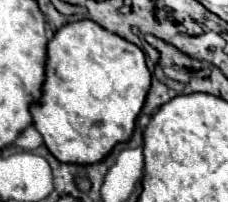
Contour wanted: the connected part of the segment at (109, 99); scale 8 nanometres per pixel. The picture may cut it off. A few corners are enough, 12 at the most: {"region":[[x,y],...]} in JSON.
{"region":[[91,19],[47,43],[33,125],[63,163],[129,141],[145,53]]}

